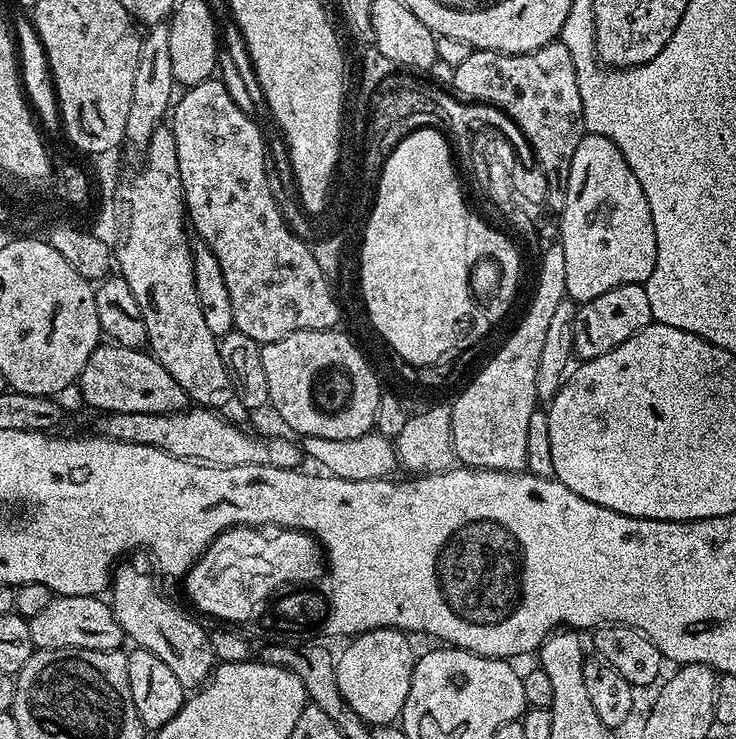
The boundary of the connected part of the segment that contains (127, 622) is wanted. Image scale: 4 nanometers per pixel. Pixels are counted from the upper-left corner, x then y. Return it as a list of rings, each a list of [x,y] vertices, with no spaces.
[[[136,554],[128,558],[133,560],[125,559],[111,577],[110,603],[114,618],[118,618],[118,626],[122,626],[125,637],[129,641],[133,640],[131,643],[135,647],[158,654],[158,658],[170,666],[174,678],[178,678],[185,690],[195,690],[211,676],[217,663],[209,633],[204,633],[198,621],[191,620],[182,609],[175,608],[166,597],[156,593],[156,584],[148,573],[149,561],[144,561],[140,556],[143,555]]]

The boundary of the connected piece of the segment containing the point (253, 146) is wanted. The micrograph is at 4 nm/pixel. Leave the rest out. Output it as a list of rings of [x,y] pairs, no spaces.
[[[219,78],[198,82],[181,93],[170,112],[170,127],[178,150],[186,220],[191,231],[204,239],[201,240],[203,247],[210,249],[214,258],[218,258],[218,266],[222,266],[230,306],[234,306],[235,331],[263,346],[295,332],[335,329],[339,325],[336,323],[340,320],[340,308],[332,293],[333,285],[315,262],[309,241],[292,232],[281,205],[278,202],[276,205],[276,196],[272,193],[274,184],[268,180],[263,162],[265,133],[230,98],[224,81]]]

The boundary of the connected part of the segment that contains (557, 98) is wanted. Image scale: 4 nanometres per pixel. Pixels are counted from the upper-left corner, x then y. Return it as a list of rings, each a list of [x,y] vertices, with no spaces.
[[[559,42],[542,46],[533,52],[522,54],[506,54],[481,48],[474,50],[462,66],[454,70],[454,82],[451,87],[457,97],[468,102],[479,102],[500,109],[520,129],[520,135],[532,147],[536,155],[535,163],[544,172],[548,180],[548,195],[551,203],[563,205],[564,189],[568,186],[568,171],[574,158],[574,150],[578,150],[578,142],[586,134],[584,115],[582,114],[582,97],[578,94],[578,78],[574,74],[574,61],[570,58],[570,50]]]

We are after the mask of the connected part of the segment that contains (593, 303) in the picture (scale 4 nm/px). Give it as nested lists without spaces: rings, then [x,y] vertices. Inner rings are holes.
[[[623,284],[614,290],[606,290],[606,294],[598,294],[598,298],[583,301],[576,309],[574,318],[574,352],[581,361],[593,360],[614,346],[622,346],[626,338],[630,338],[647,324],[653,323],[650,314],[650,301],[646,298],[643,284]]]

